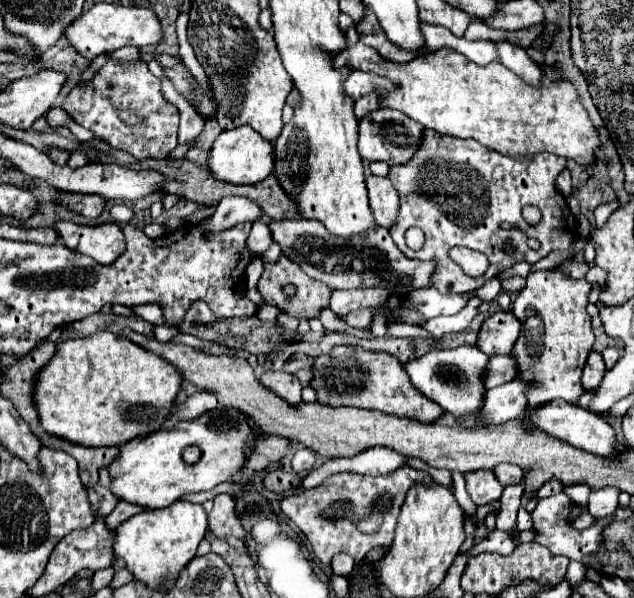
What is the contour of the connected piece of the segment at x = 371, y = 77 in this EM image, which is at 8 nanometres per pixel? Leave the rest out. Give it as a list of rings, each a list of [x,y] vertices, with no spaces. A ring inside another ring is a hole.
[[[352,72],[344,82],[344,88],[348,96],[358,100],[360,96],[372,92],[374,88],[396,88],[396,84],[392,84],[392,80],[384,80],[376,76],[374,72]]]

